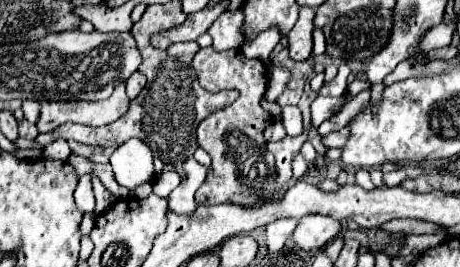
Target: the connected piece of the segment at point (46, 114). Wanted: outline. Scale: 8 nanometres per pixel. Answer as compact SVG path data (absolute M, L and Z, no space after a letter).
M120 80L110 98L98 102L84 102L84 100L56 100L56 102L42 102L40 118L36 128L40 132L50 132L64 122L80 122L80 124L110 124L118 120L128 110L130 98L124 90L124 80Z

